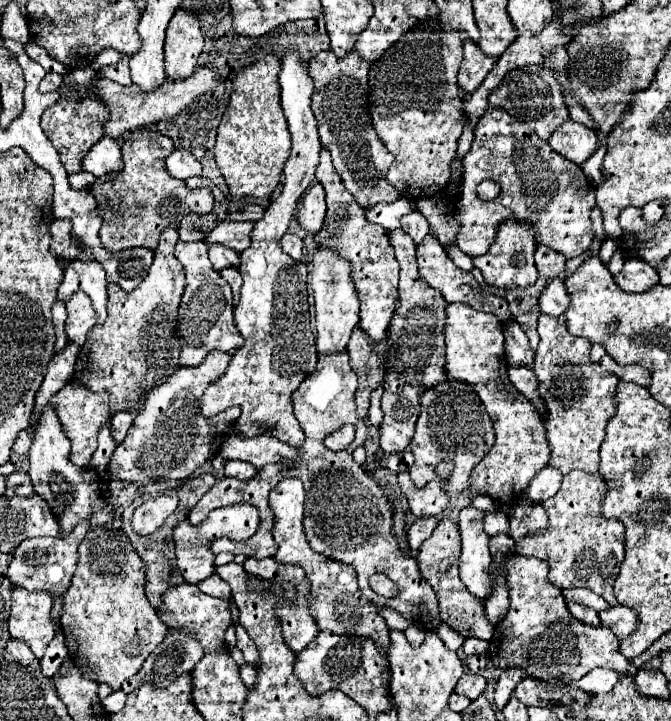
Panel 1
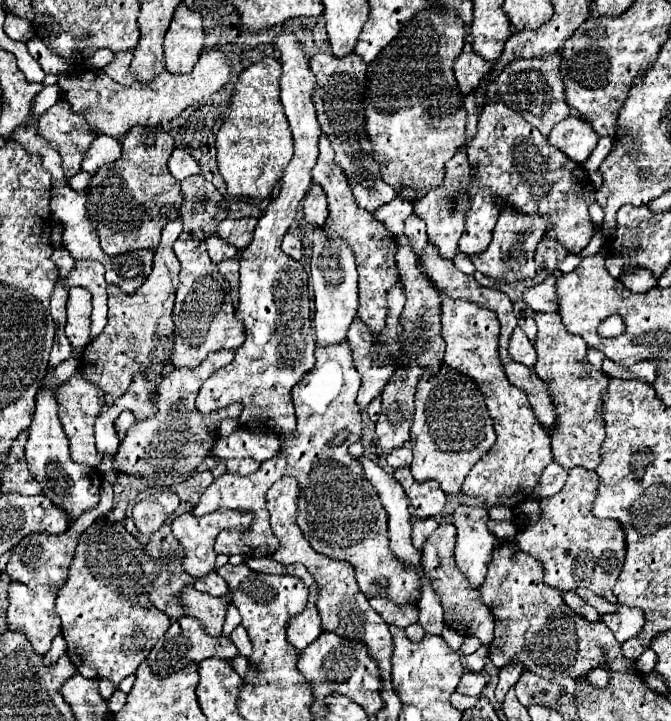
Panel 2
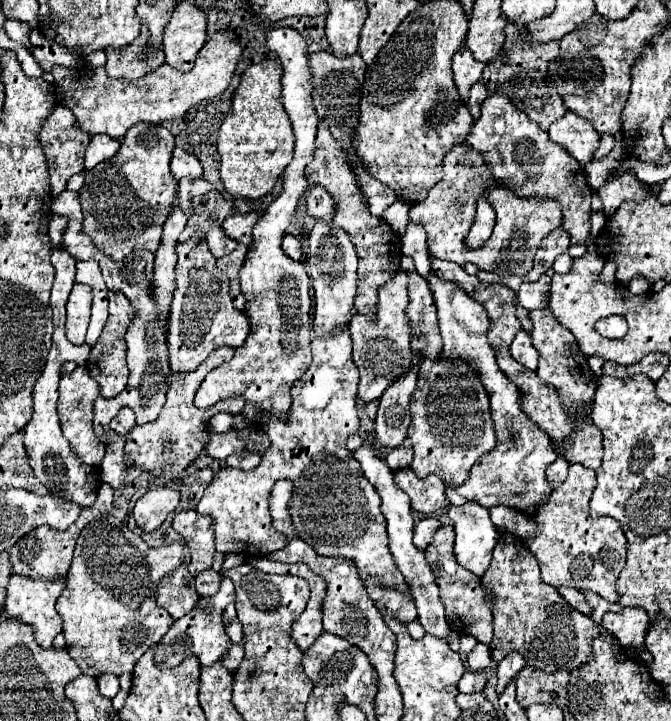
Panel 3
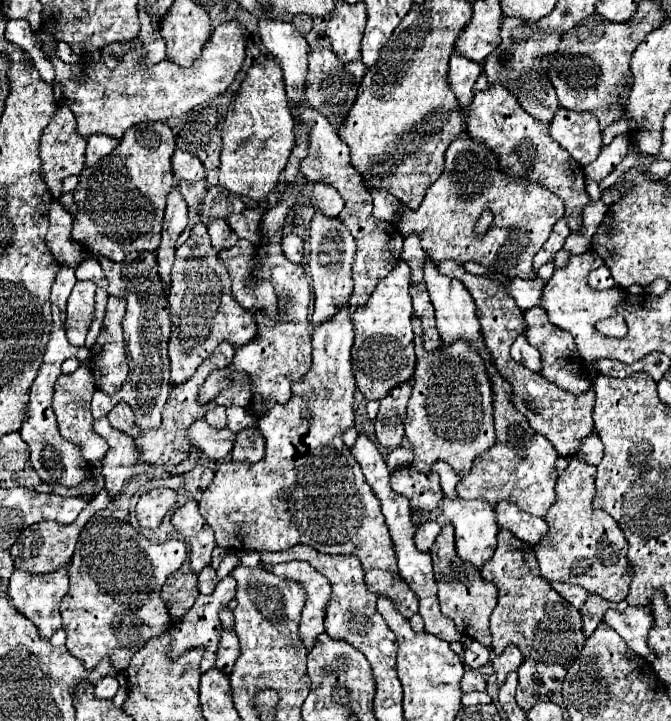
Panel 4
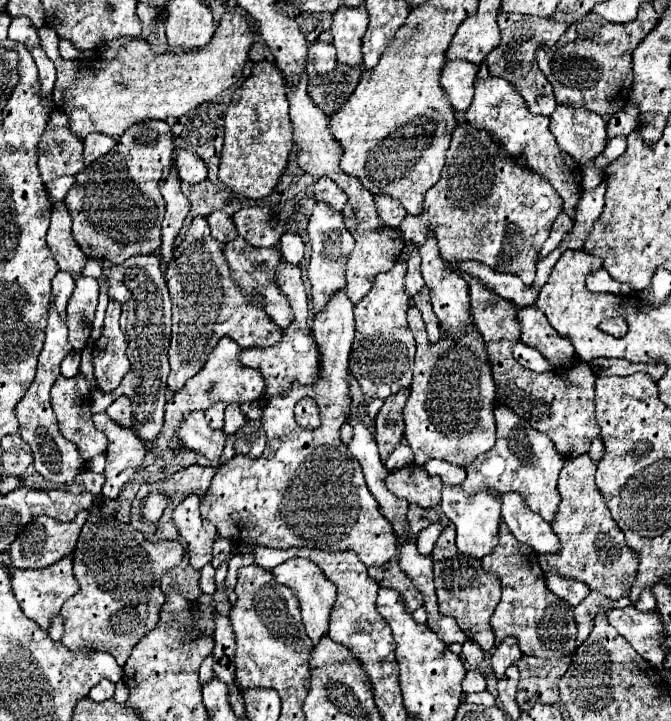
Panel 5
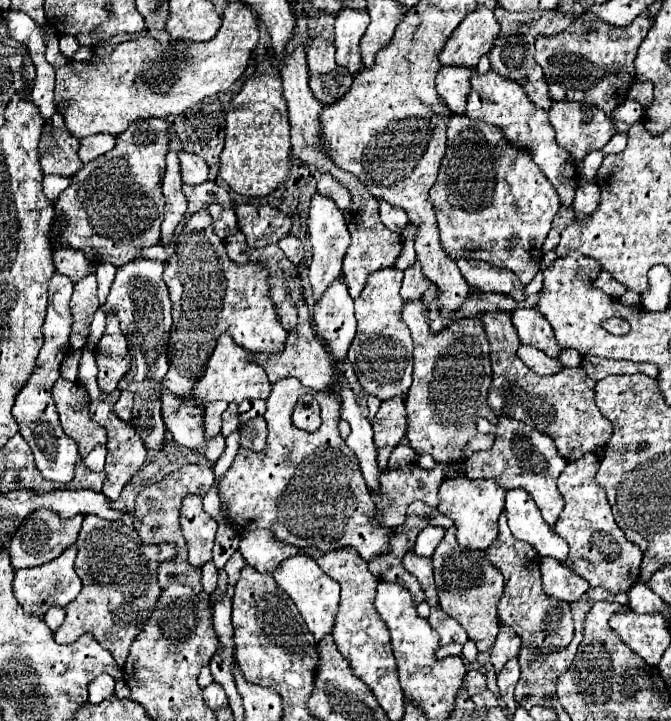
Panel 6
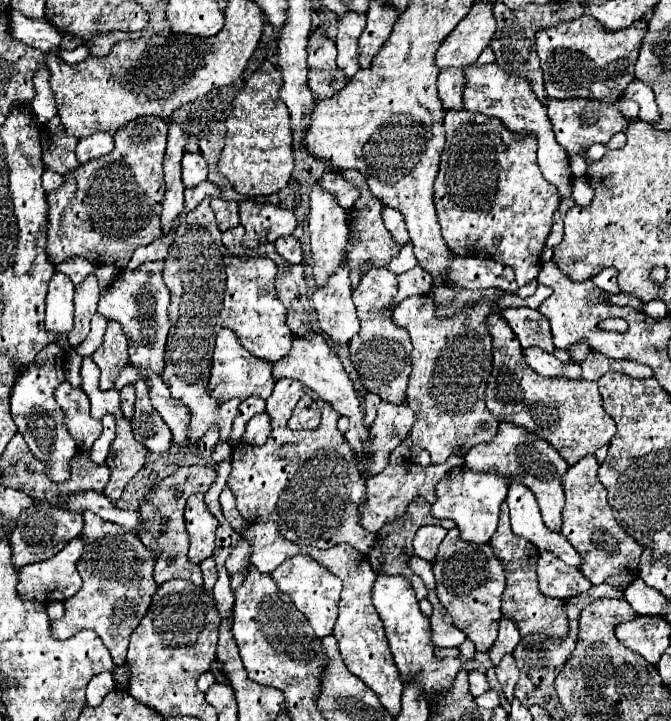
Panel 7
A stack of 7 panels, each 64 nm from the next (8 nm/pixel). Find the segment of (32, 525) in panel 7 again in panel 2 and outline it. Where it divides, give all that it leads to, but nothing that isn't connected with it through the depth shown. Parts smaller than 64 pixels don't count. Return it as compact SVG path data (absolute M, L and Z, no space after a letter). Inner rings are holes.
M104 482L102 486L102 494L100 494L100 504L90 510L84 512L76 522L72 522L72 526L68 526L68 530L64 534L30 534L26 536L14 550L12 550L12 558L6 566L6 572L12 580L22 582L26 586L38 586L38 584L48 584L48 586L58 586L62 588L68 580L68 570L70 570L70 562L74 558L74 550L78 544L80 534L104 512L108 512L112 508L112 484Z

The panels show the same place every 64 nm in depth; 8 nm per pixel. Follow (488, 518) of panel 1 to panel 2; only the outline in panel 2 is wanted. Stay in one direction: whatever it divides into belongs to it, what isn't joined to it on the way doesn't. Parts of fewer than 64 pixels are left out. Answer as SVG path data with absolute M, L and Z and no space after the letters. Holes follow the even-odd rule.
M488 520L488 530L490 530L496 538L514 540L514 536L516 536L516 526L514 526L514 524L508 524L508 522L500 524L500 522L496 522L496 520Z

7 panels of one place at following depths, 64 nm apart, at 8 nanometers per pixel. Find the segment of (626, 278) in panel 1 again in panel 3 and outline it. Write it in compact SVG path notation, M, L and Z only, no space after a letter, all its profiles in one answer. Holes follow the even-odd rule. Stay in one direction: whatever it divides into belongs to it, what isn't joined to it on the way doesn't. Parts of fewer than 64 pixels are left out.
M636 276L632 278L632 284L628 284L628 290L632 294L646 294L650 288L652 288L652 282L644 280L644 276Z

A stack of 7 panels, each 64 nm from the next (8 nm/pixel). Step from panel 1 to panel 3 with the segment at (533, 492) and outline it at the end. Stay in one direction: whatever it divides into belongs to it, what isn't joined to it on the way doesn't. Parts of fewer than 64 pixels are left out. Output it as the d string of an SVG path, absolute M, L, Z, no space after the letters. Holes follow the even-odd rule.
M556 460L550 464L550 468L546 470L546 478L552 484L552 490L556 490L568 476L568 462L566 460Z

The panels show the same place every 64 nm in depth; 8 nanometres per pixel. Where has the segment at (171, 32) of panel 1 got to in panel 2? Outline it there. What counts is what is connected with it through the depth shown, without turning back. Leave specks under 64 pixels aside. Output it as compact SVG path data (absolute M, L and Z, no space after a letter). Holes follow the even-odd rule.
M180 4L176 8L176 14L170 22L164 40L166 70L172 74L192 72L202 48L204 48L202 18L198 12L192 12L184 4Z

